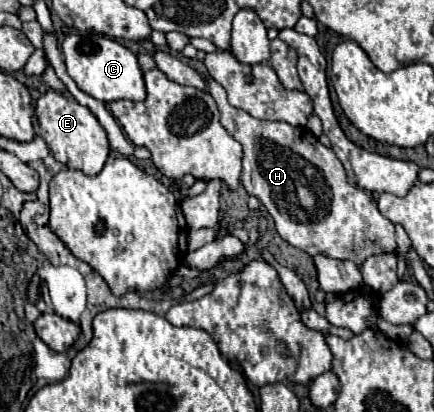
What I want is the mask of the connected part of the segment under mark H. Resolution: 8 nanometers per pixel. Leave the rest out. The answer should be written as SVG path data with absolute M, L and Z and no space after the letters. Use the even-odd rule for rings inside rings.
M211 79L211 81L207 81L207 85L209 85L207 89L209 89L211 97L215 99L215 103L219 107L221 125L233 139L237 139L243 145L241 185L245 187L245 191L249 195L255 195L265 205L265 209L269 211L269 215L275 221L277 233L287 243L309 253L311 257L327 255L331 259L339 259L339 261L353 261L359 269L361 269L361 261L365 261L365 257L371 257L377 253L399 255L393 223L379 213L377 201L373 199L371 193L349 183L341 161L335 157L335 153L329 147L321 145L319 139L311 131L307 131L305 127L291 127L283 121L255 119L247 111L229 105L227 93L221 85L217 85L217 81Z

